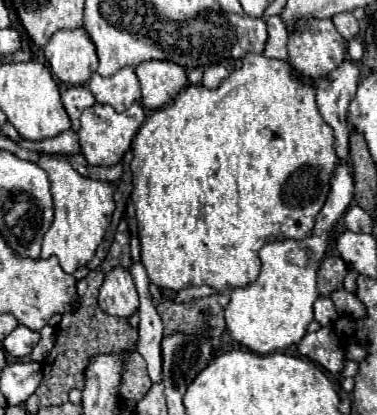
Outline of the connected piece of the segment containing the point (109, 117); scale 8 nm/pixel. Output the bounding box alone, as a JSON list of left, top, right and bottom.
[77,102,145,166]

